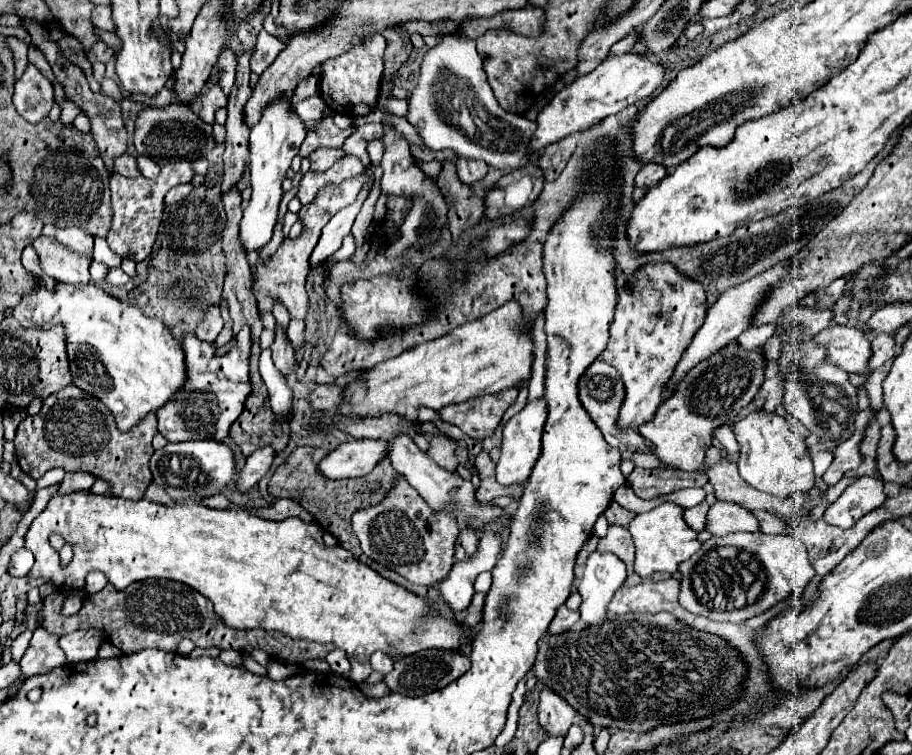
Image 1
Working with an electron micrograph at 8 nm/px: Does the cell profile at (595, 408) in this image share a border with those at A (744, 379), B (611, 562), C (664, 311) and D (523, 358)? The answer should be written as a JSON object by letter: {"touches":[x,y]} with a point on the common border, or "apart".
{"A":{"touches":[644,438]},"B":"apart","C":{"touches":[623,396]},"D":"apart"}

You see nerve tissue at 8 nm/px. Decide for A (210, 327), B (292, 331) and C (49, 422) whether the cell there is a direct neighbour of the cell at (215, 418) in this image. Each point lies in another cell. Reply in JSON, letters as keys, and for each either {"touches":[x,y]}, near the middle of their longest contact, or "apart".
{"A":{"touches":[202,340]},"B":"apart","C":{"touches":[157,421]}}

